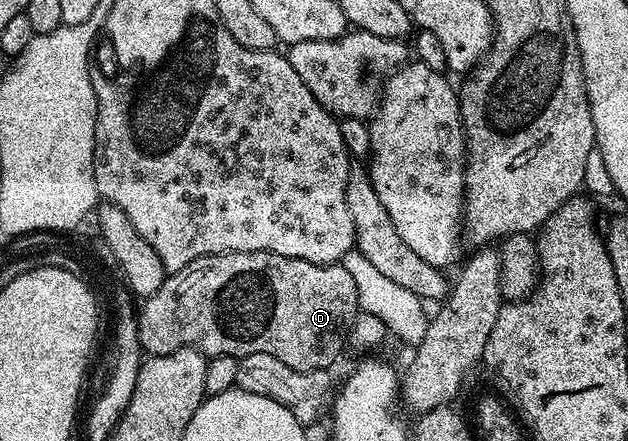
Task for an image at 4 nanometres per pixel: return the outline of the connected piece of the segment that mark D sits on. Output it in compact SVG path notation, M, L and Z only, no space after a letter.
M274 252L204 256L185 271L170 275L165 285L142 304L137 317L139 342L149 356L171 354L180 348L195 348L206 358L271 354L271 358L279 358L279 362L287 362L287 366L300 372L332 369L345 343L351 340L361 307L355 282L344 263L312 264Z

